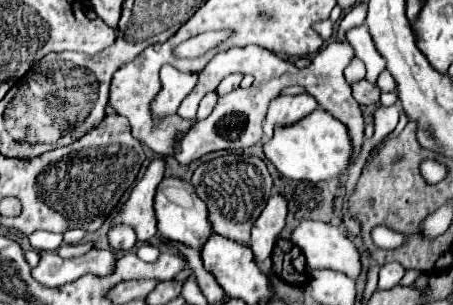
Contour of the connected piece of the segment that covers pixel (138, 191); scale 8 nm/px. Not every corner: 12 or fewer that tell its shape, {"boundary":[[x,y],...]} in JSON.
{"boundary":[[156,157],[132,187],[114,223],[126,223],[138,241],[156,235],[152,199],[166,157]]}

